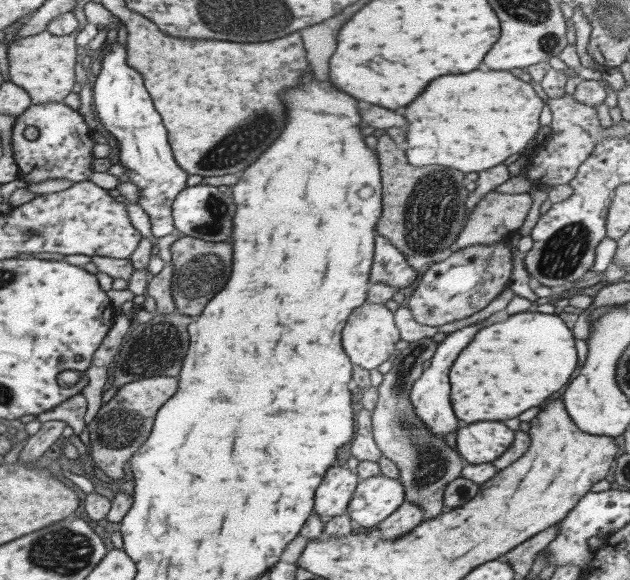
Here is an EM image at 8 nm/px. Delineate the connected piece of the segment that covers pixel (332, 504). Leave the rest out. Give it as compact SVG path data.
M336 463L326 469L319 487L315 489L312 513L322 522L341 515L356 489L358 477L344 466Z

